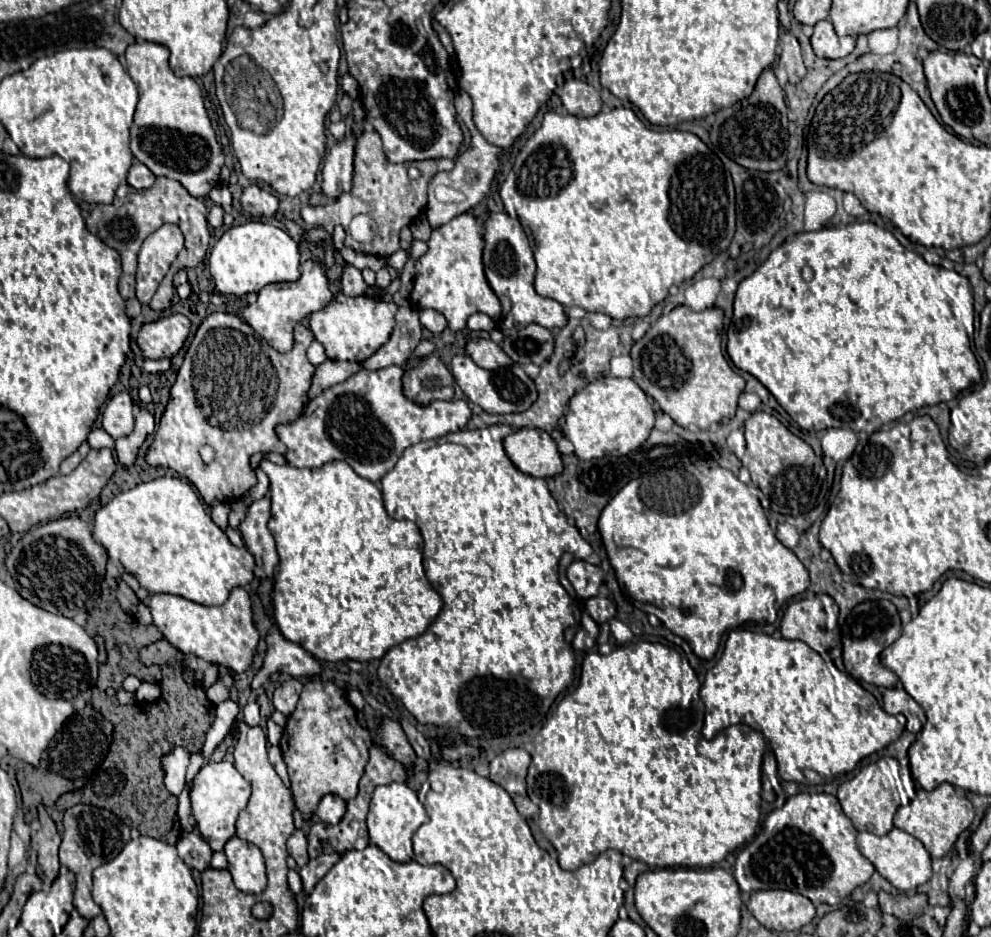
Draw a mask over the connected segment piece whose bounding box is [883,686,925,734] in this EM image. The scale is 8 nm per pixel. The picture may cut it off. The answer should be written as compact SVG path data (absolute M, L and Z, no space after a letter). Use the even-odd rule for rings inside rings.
M901 686L885 690L883 710L887 714L903 714L907 718L907 730L913 734L917 734L925 724L925 712Z

